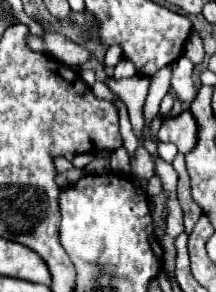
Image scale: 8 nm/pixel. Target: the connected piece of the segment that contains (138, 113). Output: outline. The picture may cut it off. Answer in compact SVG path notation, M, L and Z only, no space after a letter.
M135 74L131 78L123 78L123 80L115 80L115 78L107 78L107 88L111 92L117 94L117 98L127 106L129 110L129 118L131 118L131 126L133 132L138 139L143 138L143 128L145 128L145 120L143 120L143 106L145 106L145 98L151 86L151 78Z

